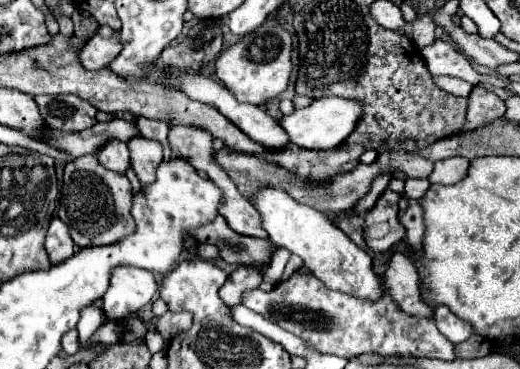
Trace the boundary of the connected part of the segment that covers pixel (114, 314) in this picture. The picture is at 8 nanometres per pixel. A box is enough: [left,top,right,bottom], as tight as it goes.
[104,267,158,321]

